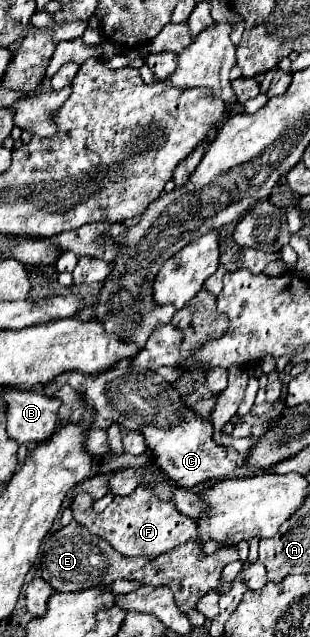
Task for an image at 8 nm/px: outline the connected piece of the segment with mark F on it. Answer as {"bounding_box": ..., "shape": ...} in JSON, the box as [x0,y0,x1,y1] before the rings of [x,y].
{"bounding_box":[71,485,199,557],"shape":[[[139,485],[127,497],[117,495],[113,503],[107,505],[107,509],[101,513],[93,511],[93,503],[95,499],[89,493],[79,493],[71,503],[75,521],[79,521],[79,525],[89,529],[93,535],[107,539],[111,545],[115,541],[113,547],[127,557],[139,557],[143,553],[147,553],[149,557],[157,557],[189,539],[199,541],[195,519],[179,513],[173,501],[161,501],[151,487]]]}

